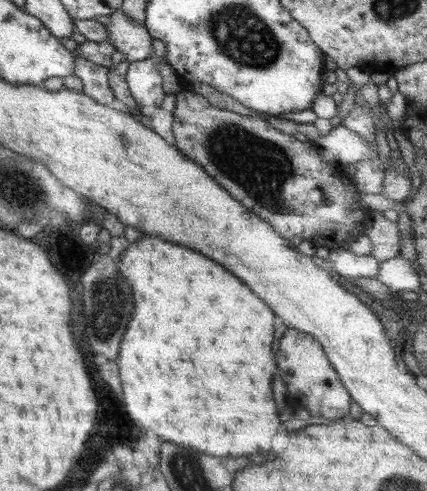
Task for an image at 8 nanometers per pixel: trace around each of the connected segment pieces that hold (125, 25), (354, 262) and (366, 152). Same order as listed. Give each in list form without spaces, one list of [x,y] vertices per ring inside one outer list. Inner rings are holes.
[[[122,8],[109,16],[111,23],[106,24],[105,29],[107,40],[115,50],[122,52],[129,63],[151,58],[153,38],[148,29],[141,22],[130,18]]]
[[[339,247],[331,249],[328,260],[318,258],[316,254],[311,257],[316,266],[320,266],[331,274],[336,274],[339,279],[344,278],[373,278],[377,277],[380,263],[370,256],[356,256],[350,251]]]
[[[343,125],[333,128],[326,136],[320,136],[314,143],[320,149],[320,156],[337,166],[354,166],[358,162],[371,160],[382,166],[377,148],[370,148],[358,134]]]

